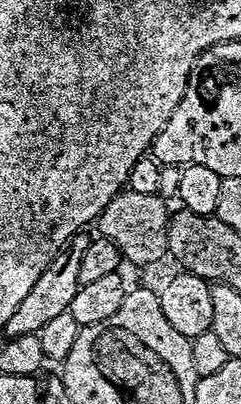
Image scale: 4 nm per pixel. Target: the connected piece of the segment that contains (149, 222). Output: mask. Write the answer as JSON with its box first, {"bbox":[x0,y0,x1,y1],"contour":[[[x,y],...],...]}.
{"bbox":[97,189,169,267],"contour":[[[126,189],[119,192],[105,205],[97,220],[98,234],[104,239],[113,241],[129,264],[136,263],[139,267],[147,267],[158,261],[167,250],[167,225],[169,222],[168,200],[162,195],[153,193],[133,193]]]}

